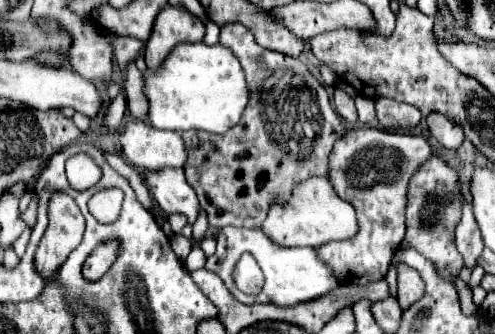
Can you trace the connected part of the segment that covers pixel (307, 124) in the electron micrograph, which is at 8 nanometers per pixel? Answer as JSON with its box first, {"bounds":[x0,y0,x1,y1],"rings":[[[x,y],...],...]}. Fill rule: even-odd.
{"bounds":[182,24,348,228],"rings":[[[240,24],[222,26],[220,44],[228,46],[240,60],[252,102],[248,102],[240,122],[224,136],[188,130],[182,132],[186,142],[188,162],[184,166],[188,184],[196,190],[202,210],[208,216],[212,228],[236,226],[236,228],[260,228],[272,204],[284,204],[292,196],[292,190],[312,176],[328,176],[328,156],[336,140],[340,140],[348,128],[342,118],[332,110],[326,88],[310,74],[310,70],[298,60],[280,52],[264,50],[256,44],[252,32]]]}

